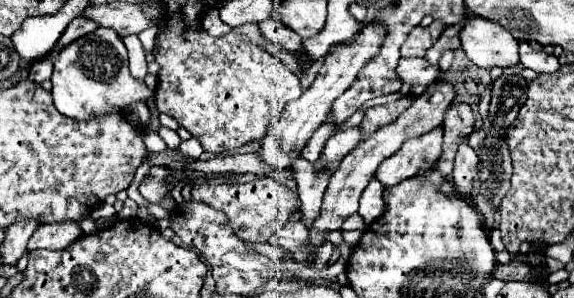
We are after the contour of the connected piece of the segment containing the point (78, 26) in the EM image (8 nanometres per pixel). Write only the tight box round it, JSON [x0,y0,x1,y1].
[54,17,96,53]

